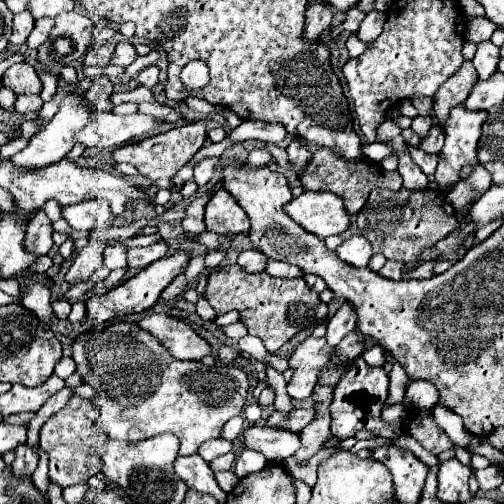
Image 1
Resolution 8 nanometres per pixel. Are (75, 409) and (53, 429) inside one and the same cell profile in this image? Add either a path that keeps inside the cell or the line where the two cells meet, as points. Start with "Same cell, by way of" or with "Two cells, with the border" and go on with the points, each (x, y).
Same cell, by way of (64, 420)

